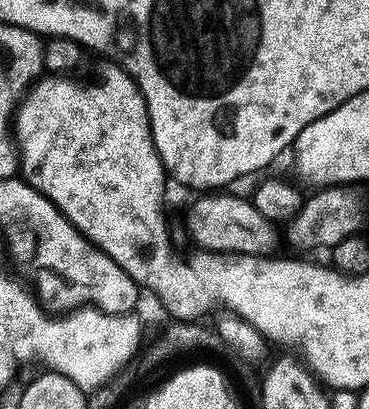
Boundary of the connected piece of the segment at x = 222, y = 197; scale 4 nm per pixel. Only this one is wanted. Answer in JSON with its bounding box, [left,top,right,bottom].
[188,191,277,254]

